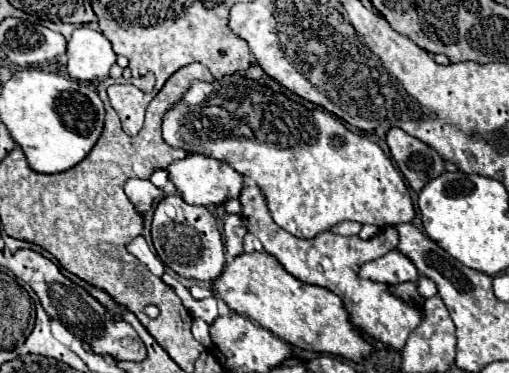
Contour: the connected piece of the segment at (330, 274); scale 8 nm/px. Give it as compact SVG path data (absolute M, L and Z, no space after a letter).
M248 184L242 190L240 202L242 202L242 218L246 220L248 232L254 234L264 244L264 250L270 256L274 256L288 274L292 274L304 284L322 286L334 292L336 296L342 298L342 304L348 312L348 320L360 332L380 340L382 344L388 346L388 350L396 352L404 350L408 334L416 330L424 318L422 308L418 304L406 304L404 300L396 298L386 284L362 280L358 276L358 268L364 262L370 262L378 256L384 256L390 250L396 250L396 228L386 228L370 240L360 240L358 236L338 236L334 232L324 232L312 240L304 240L288 234L286 230L280 230L280 226L272 222L264 196L260 194L260 188L256 184Z

